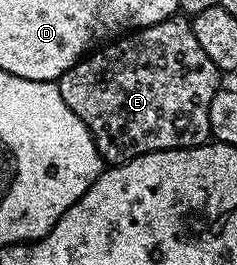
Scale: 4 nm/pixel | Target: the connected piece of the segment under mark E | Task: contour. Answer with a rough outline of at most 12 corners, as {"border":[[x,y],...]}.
{"border":[[171,17],[56,80],[103,164],[198,147],[220,72]]}

